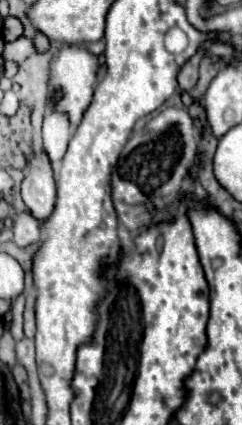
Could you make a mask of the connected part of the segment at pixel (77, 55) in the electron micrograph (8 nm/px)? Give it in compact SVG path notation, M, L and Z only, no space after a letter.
M62 45L60 53L52 61L52 67L50 67L50 89L62 89L62 93L64 93L64 97L58 103L56 109L68 113L72 127L78 127L78 123L82 121L82 113L86 111L86 107L92 101L94 85L98 81L96 73L98 73L98 57L92 55L90 51L86 51L84 47L78 47L78 45Z

